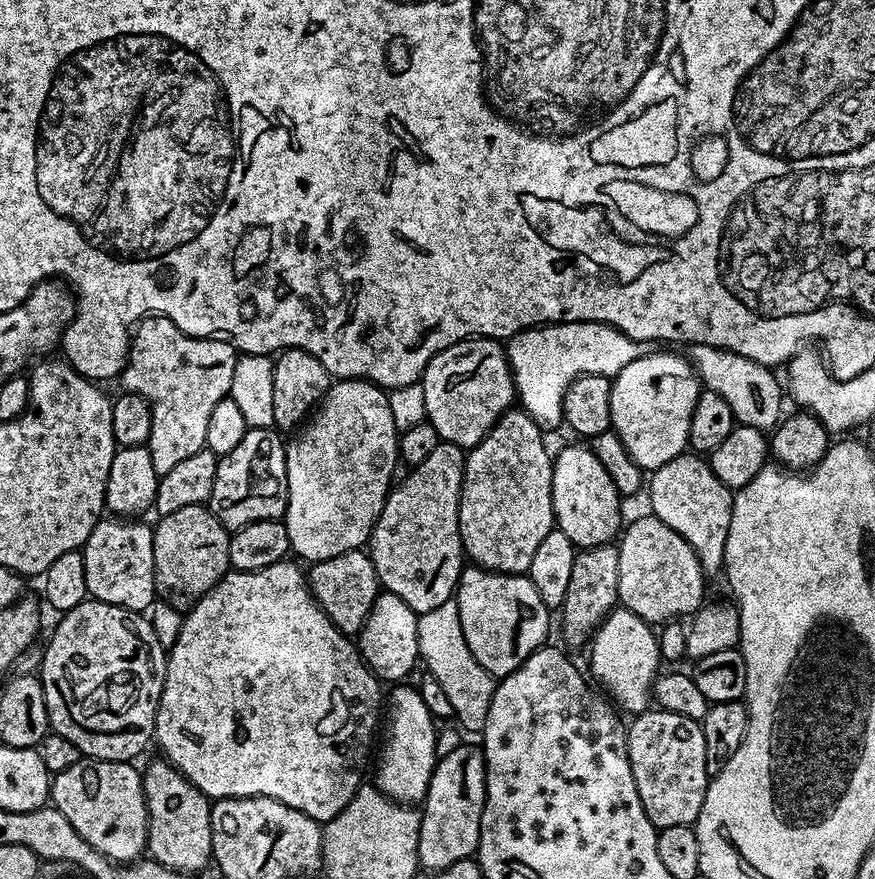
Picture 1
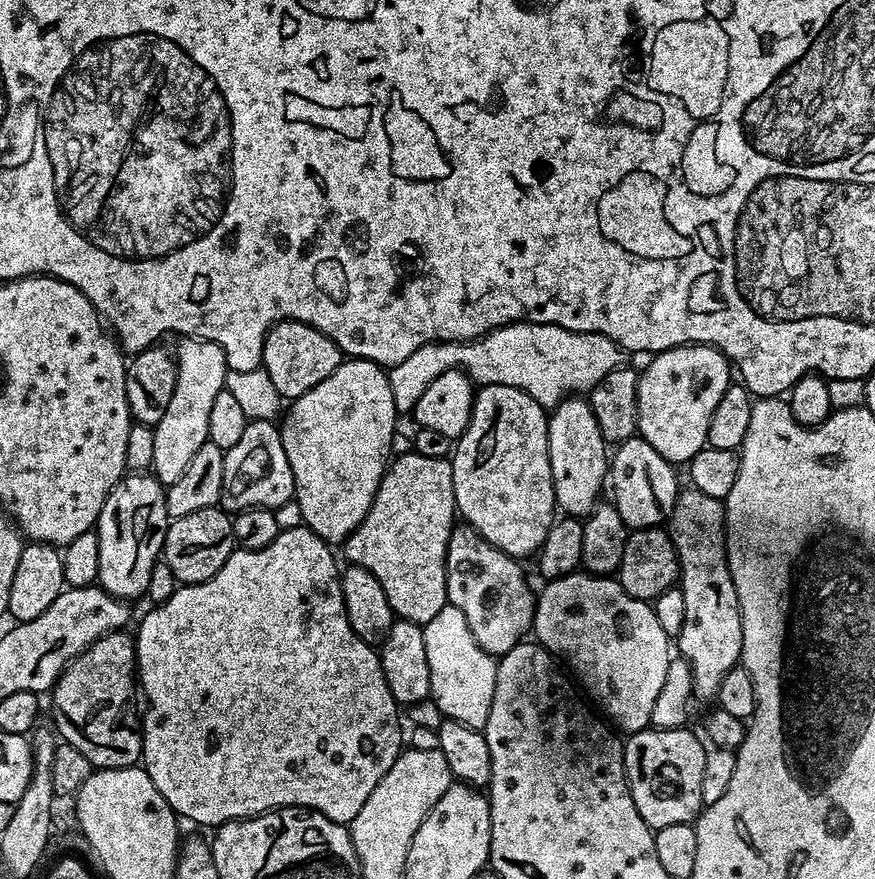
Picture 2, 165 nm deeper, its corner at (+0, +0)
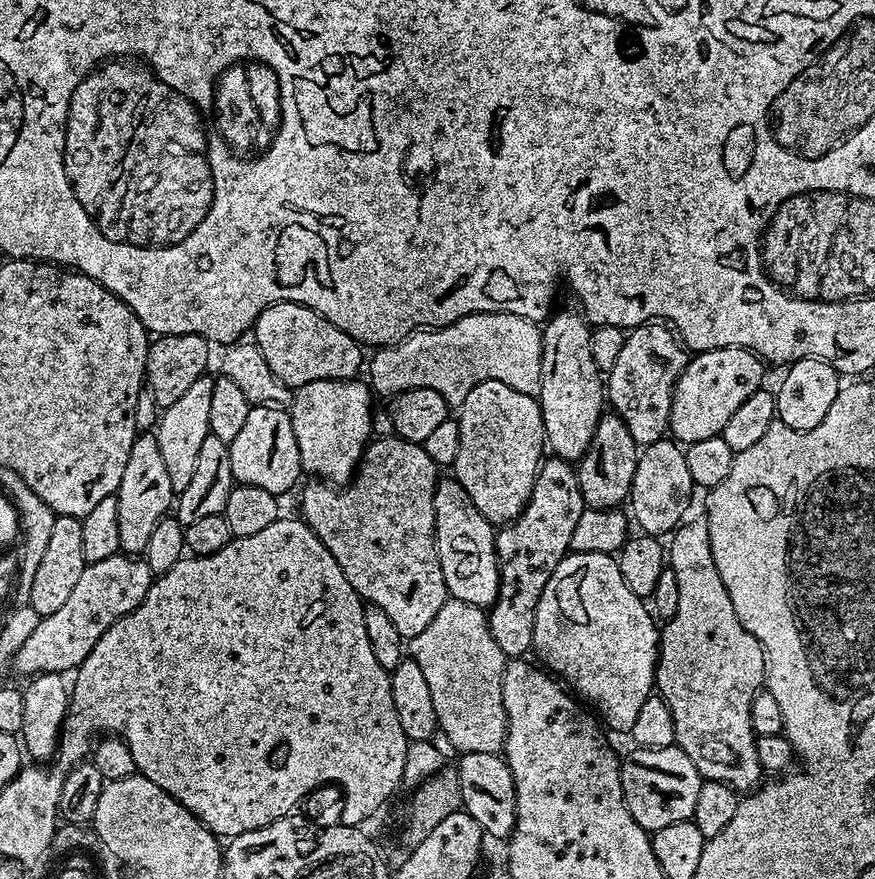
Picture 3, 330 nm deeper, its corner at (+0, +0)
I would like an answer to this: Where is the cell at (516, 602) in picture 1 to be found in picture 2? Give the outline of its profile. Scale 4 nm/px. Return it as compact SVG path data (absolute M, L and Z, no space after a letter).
M463 522L453 527L446 554L446 590L448 603L466 614L466 626L474 634L474 642L493 658L505 656L512 647L529 635L532 615L536 613L534 588L524 581L521 561L493 548L486 538Z

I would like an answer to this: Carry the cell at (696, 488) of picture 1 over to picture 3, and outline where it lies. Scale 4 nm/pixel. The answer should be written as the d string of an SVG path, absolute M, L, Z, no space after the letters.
M685 519L680 527L671 533L666 544L666 564L667 567L672 568L677 579L679 601L678 610L663 625L660 634L660 659L656 661L655 691L670 706L670 714L674 718L675 747L682 749L686 758L690 758L690 762L694 762L694 766L700 772L701 777L704 780L717 780L723 784L728 784L731 788L736 789L737 793L747 793L749 790L755 789L762 780L762 769L756 749L757 735L756 731L750 726L750 702L754 702L754 694L765 687L764 651L758 642L758 638L754 638L754 634L750 634L750 630L746 630L742 626L742 622L738 622L738 614L734 614L734 602L730 602L730 594L722 582L722 574L718 574L718 566L714 566L714 550L710 546L710 530L708 529L707 519Z

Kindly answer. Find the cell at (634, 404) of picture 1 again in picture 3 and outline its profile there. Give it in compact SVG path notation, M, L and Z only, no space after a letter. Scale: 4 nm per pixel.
M715 348L695 353L672 391L668 432L684 446L721 435L734 410L765 383L764 368L765 361L748 348Z

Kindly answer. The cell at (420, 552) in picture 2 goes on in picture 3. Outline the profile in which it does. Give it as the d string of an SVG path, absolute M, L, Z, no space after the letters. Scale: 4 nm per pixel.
M395 434L381 440L373 439L364 449L356 475L343 486L327 482L308 482L300 496L300 512L305 524L320 539L322 546L334 554L334 562L342 566L342 574L354 586L361 600L378 606L394 622L401 638L422 634L434 614L450 598L442 578L442 566L436 553L436 519L434 518L434 490L438 466L426 454L423 444L415 444Z

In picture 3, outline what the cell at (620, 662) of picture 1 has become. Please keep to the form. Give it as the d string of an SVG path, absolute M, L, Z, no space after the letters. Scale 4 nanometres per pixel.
M572 552L565 556L564 561L554 570L554 574L550 574L550 582L546 582L546 590L542 590L542 598L538 598L538 614L534 618L534 642L532 643L532 652L535 653L535 655L540 655L541 661L539 660L539 663L543 665L549 673L559 677L581 701L589 700L589 702L593 704L591 707L595 709L601 717L604 715L605 718L608 719L609 725L607 724L607 727L609 729L612 727L616 732L628 734L631 733L632 727L634 726L634 718L638 718L638 710L642 710L642 702L646 702L646 698L653 695L654 692L656 661L660 659L660 634L661 629L658 627L649 605L645 603L641 597L636 596L634 590L630 590L630 586L626 586L615 555L606 552L595 552L594 554Z

